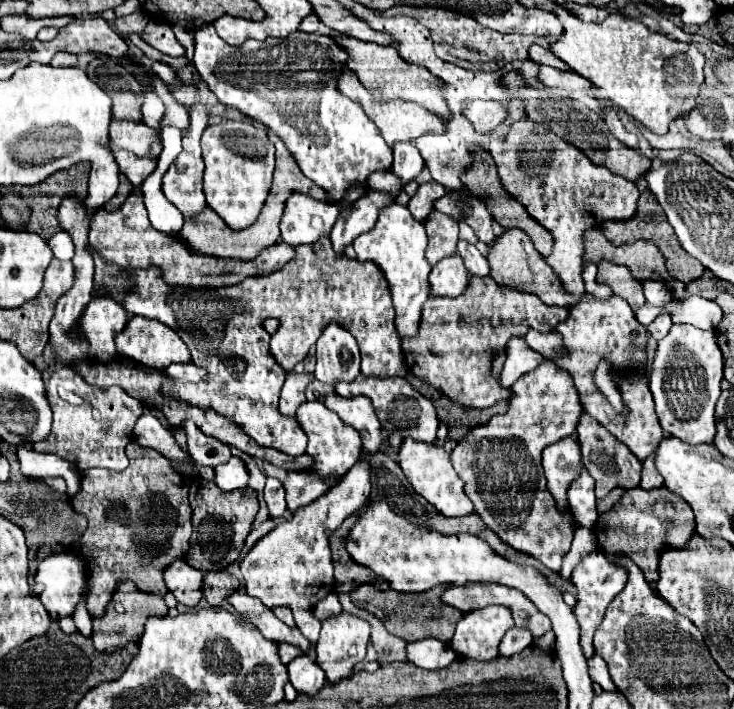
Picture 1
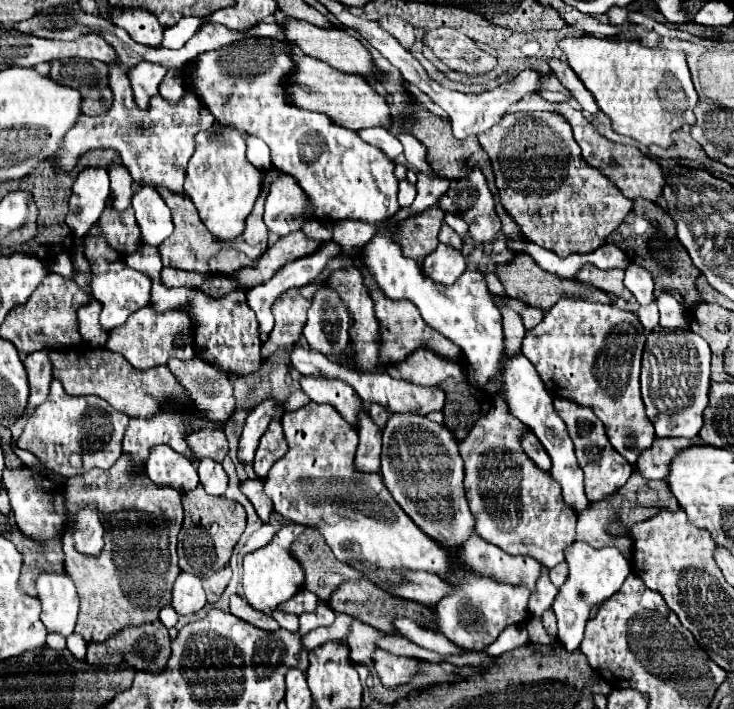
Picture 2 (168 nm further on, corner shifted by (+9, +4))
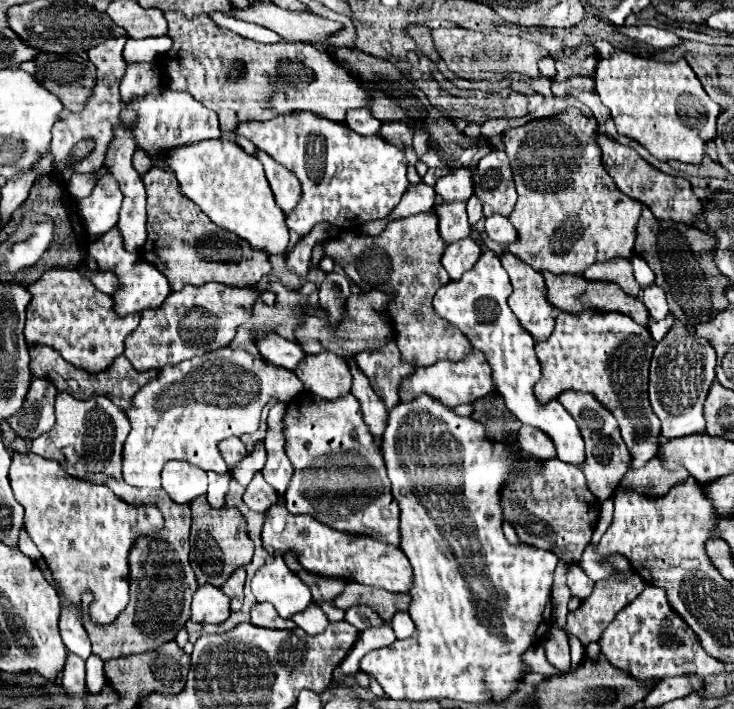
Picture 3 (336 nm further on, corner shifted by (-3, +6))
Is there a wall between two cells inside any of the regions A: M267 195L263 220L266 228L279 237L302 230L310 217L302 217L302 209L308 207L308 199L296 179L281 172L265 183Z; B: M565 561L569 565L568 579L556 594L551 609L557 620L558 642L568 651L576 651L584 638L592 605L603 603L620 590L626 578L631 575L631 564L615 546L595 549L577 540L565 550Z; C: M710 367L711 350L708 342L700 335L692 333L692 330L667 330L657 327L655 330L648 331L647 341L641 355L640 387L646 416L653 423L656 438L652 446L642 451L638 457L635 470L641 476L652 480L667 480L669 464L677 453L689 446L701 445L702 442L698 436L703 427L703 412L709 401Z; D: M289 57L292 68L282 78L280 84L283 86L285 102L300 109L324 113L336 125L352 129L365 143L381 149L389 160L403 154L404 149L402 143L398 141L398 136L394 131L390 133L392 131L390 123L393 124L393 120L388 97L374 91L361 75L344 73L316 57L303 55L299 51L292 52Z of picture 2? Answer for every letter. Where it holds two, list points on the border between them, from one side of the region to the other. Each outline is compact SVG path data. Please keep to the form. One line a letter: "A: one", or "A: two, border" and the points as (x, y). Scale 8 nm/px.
A: one
B: one
C: two, border (697, 437), (676, 437), (656, 438)
D: two, border (389, 128), (378, 125), (359, 128), (356, 131)

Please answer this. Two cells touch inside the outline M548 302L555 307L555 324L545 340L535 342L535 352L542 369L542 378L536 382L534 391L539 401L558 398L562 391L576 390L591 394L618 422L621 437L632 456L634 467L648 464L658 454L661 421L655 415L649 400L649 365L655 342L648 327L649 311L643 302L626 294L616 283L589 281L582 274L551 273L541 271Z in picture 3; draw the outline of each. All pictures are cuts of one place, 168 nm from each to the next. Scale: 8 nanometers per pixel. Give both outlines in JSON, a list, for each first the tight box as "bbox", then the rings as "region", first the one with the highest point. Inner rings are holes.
[{"bbox":[541,271,649,324],"region":[[[541,271],[542,278],[546,287],[546,297],[548,302],[555,307],[556,311],[579,312],[585,308],[599,308],[604,311],[623,312],[632,317],[636,323],[648,324],[649,311],[646,310],[643,302],[636,297],[626,294],[616,283],[605,281],[589,281],[584,279],[582,274],[551,273]]]},{"bbox":[534,308,661,467],"region":[[[585,308],[584,311],[556,311],[555,324],[545,340],[535,342],[535,352],[542,369],[542,378],[536,382],[534,391],[539,401],[558,398],[562,391],[576,390],[591,394],[618,422],[621,437],[632,456],[634,467],[648,464],[658,454],[661,421],[655,415],[649,400],[649,365],[655,348],[652,332],[648,325],[636,323],[623,312]]]}]

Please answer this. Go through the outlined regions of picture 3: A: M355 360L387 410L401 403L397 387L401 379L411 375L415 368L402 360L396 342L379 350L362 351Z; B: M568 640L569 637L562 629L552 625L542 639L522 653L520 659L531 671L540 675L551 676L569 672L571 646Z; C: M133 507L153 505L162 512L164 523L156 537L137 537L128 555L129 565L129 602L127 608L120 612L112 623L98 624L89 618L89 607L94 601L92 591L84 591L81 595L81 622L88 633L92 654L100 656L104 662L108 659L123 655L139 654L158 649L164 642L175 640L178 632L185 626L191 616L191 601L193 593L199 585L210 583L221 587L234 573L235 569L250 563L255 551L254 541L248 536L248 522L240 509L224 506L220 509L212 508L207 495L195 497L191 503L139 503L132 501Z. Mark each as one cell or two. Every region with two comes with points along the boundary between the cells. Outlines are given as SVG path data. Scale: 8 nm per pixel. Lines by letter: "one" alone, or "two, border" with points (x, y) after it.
A: one
B: two, border (539, 641), (544, 649), (545, 658), (561, 671)
C: two, border (191, 503), (188, 559), (195, 579), (199, 584)

